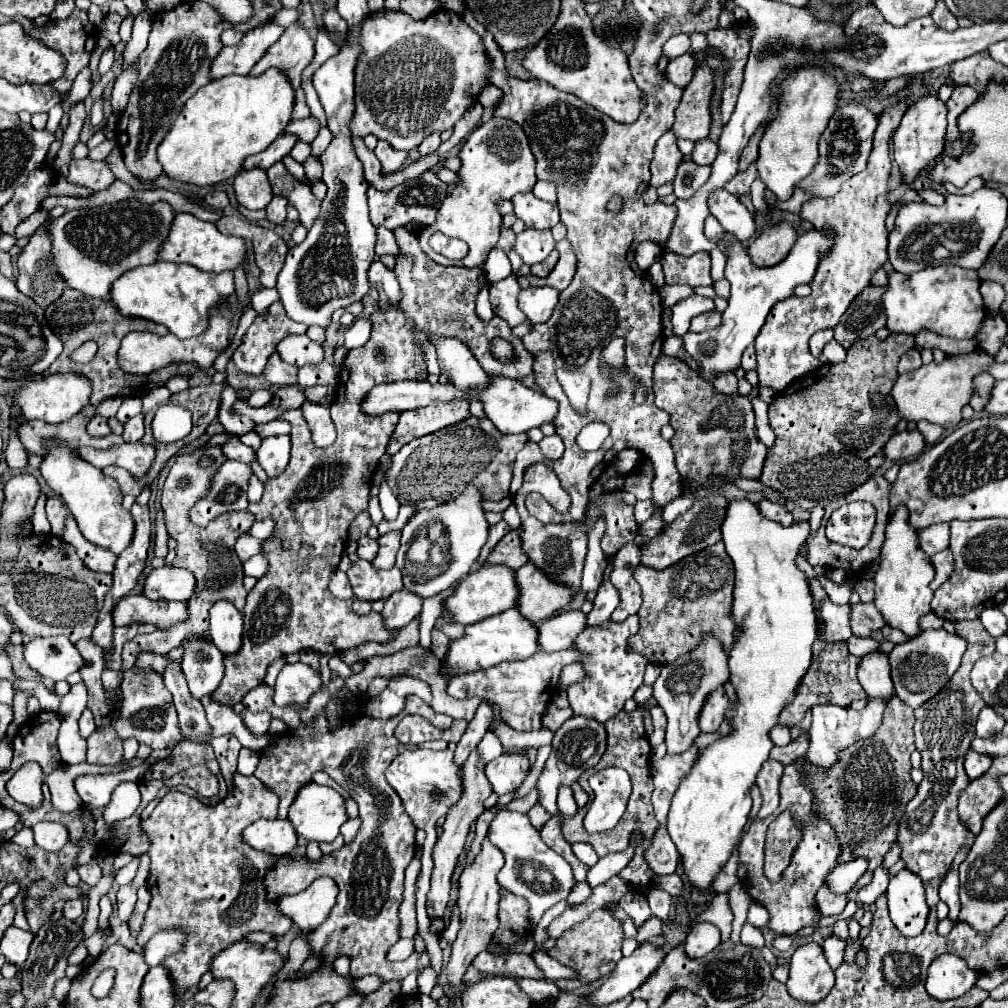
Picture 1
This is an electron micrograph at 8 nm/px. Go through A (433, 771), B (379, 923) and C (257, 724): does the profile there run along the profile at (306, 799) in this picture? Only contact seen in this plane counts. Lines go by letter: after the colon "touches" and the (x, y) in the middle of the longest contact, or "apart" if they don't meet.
A: apart
B: touches (295, 797)
C: apart

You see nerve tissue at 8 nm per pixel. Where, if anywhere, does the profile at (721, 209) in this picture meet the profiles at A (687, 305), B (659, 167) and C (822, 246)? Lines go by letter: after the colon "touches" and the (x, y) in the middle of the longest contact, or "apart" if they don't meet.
A: apart
B: apart
C: touches (740, 242)

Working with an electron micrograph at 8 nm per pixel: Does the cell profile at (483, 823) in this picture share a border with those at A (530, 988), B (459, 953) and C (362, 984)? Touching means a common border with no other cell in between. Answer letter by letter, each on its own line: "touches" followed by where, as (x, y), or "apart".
A: apart
B: touches (477, 854)
C: apart

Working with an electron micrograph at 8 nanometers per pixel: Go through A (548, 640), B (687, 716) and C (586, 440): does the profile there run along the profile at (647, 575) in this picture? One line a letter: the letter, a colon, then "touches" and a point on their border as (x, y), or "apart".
A: apart
B: touches (696, 646)
C: apart

